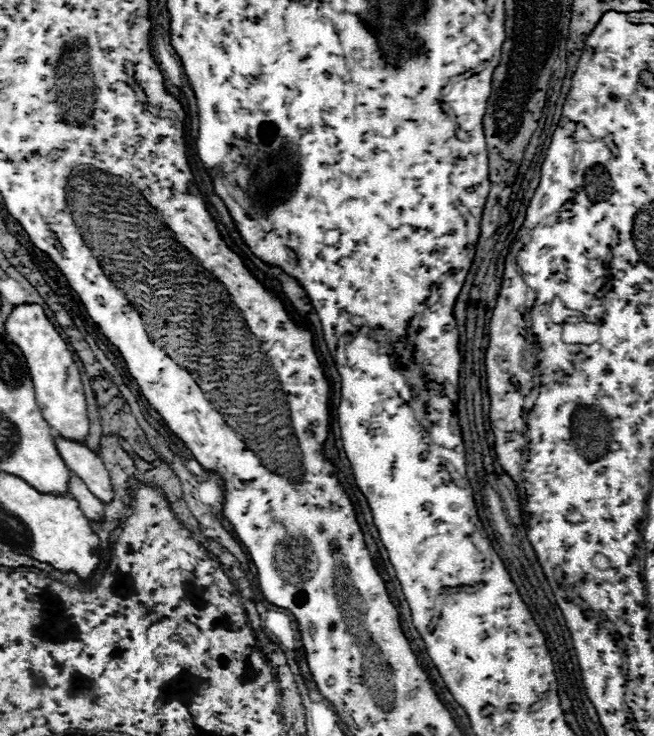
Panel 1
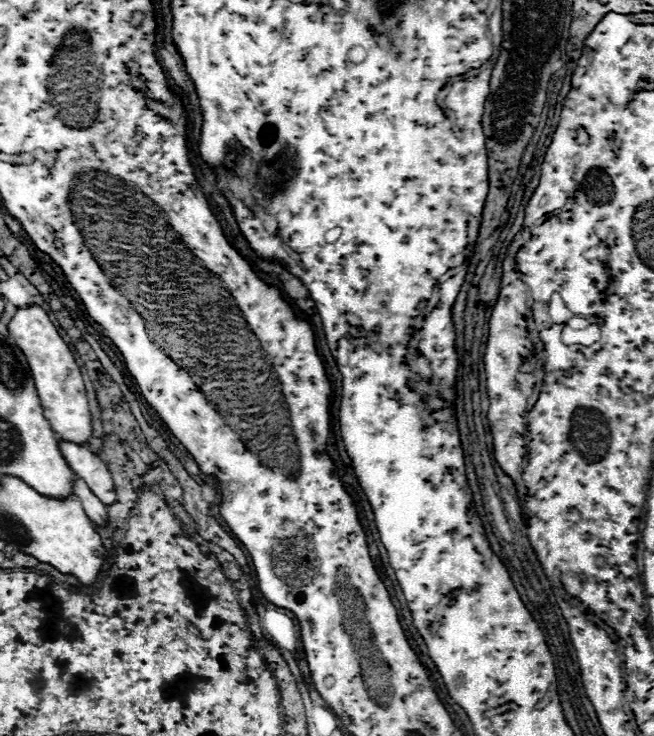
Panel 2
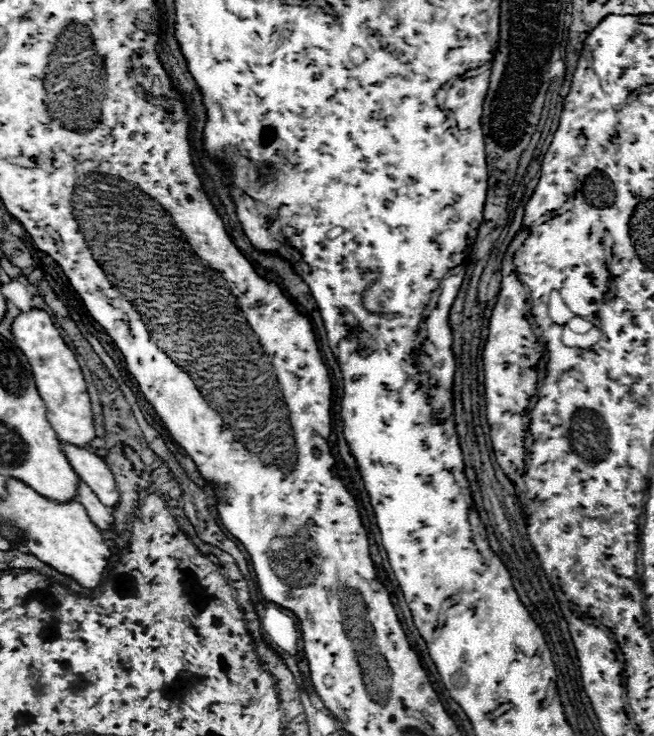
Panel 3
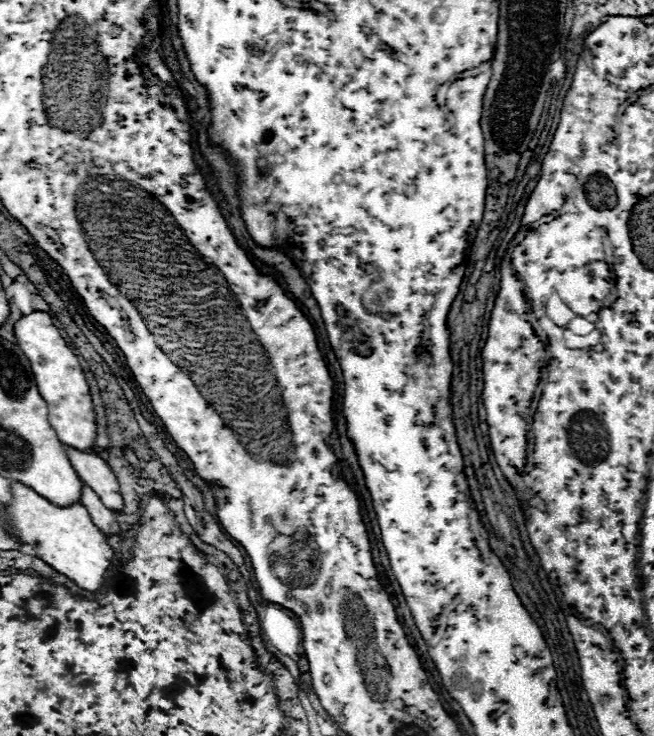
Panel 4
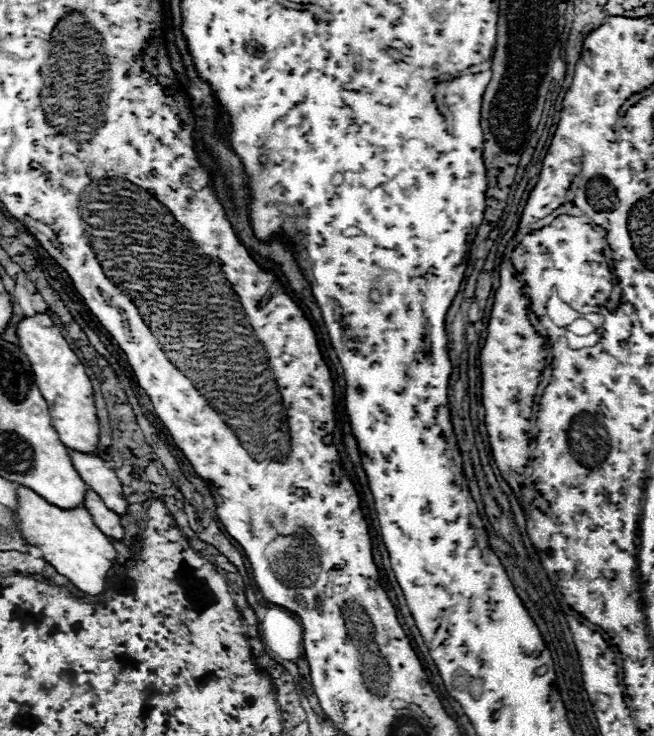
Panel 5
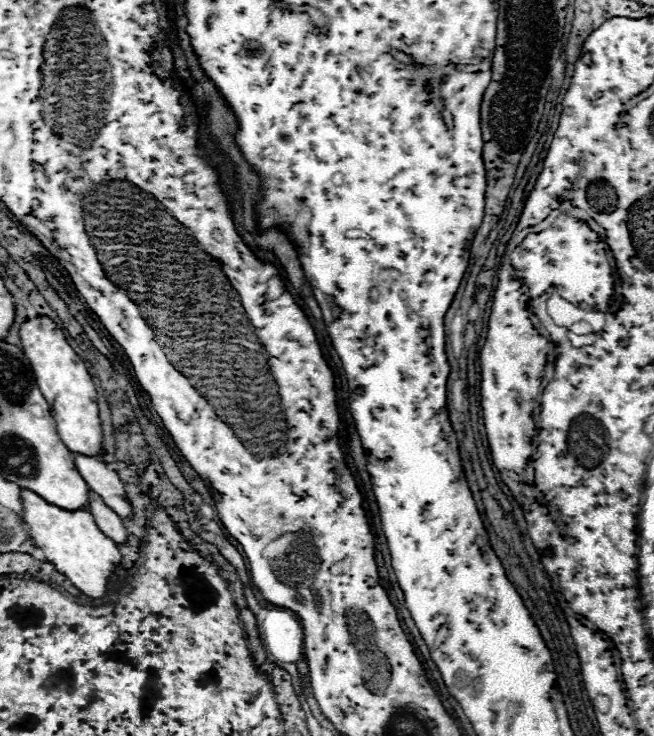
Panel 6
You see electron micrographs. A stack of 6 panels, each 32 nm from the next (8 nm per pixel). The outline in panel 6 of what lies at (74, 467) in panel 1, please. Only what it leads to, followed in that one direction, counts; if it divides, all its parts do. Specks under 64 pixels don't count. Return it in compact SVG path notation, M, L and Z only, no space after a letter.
M74 454L74 462L76 462L76 468L78 468L80 476L84 478L84 482L90 486L92 492L96 492L108 504L108 508L112 508L120 518L134 516L132 504L124 490L124 484L114 470L110 470L104 462L100 462L98 458L92 458L92 456Z

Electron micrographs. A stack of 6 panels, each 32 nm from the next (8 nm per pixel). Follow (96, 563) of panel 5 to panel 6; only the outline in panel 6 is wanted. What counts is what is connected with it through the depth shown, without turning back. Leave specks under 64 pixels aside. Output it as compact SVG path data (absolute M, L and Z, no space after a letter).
M22 488L22 500L24 500L24 522L28 528L30 538L36 542L36 546L46 554L46 558L60 570L68 580L86 596L100 600L106 596L108 580L116 566L122 564L122 554L114 540L102 534L102 530L96 526L92 514L88 510L62 510L58 506L48 504L44 498L34 494L32 490Z

